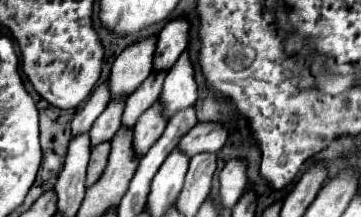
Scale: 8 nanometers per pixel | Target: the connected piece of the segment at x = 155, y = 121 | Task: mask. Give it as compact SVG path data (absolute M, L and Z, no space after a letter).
M159 101L153 103L147 111L143 111L143 115L137 119L135 125L135 137L133 137L133 147L139 155L145 155L147 149L161 137L167 119L163 117L163 109L159 109Z

